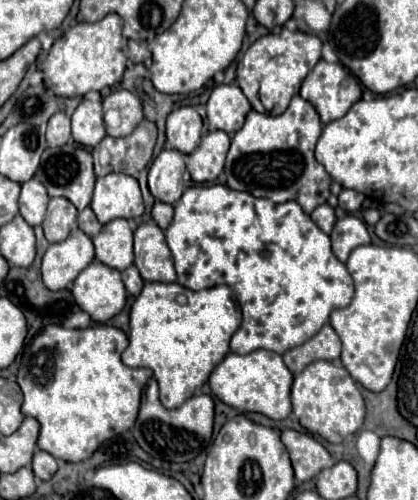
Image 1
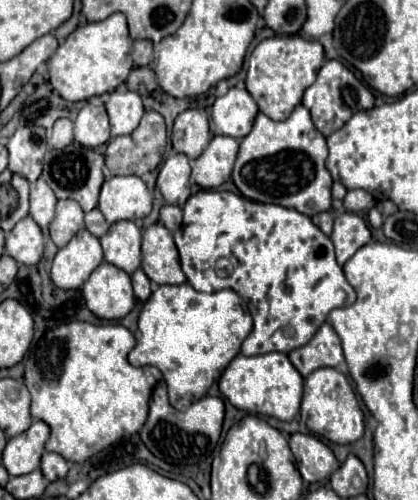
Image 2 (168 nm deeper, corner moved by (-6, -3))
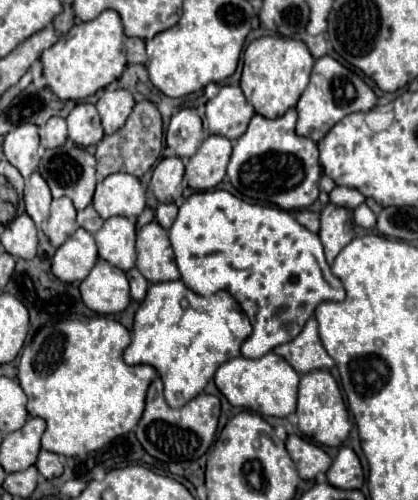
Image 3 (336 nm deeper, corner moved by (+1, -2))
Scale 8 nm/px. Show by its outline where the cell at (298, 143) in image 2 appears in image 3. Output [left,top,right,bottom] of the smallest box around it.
[228,108,320,210]

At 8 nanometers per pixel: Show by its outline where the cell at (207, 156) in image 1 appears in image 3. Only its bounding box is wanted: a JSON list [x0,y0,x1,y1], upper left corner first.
[186,136,232,190]

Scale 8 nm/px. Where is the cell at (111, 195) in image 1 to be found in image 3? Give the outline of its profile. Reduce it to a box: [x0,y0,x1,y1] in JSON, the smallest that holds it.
[94,174,146,220]

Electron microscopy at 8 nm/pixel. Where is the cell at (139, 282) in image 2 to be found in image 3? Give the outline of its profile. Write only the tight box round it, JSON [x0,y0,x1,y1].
[126,268,148,300]

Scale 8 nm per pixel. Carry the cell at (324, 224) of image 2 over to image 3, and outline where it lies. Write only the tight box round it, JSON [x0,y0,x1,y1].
[296,209,320,233]

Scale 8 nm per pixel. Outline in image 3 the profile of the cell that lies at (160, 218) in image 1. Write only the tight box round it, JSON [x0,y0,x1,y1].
[156,204,178,228]

